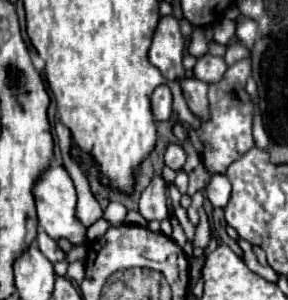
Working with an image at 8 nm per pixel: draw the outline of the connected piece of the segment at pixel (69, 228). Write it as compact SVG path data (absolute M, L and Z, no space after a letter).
M50 165L46 171L42 171L38 181L34 183L32 193L34 193L34 201L36 201L38 223L44 227L44 231L52 239L66 237L72 245L88 243L86 241L86 229L76 219L76 189L74 189L74 183L72 183L70 175L66 173L66 169L62 165Z

